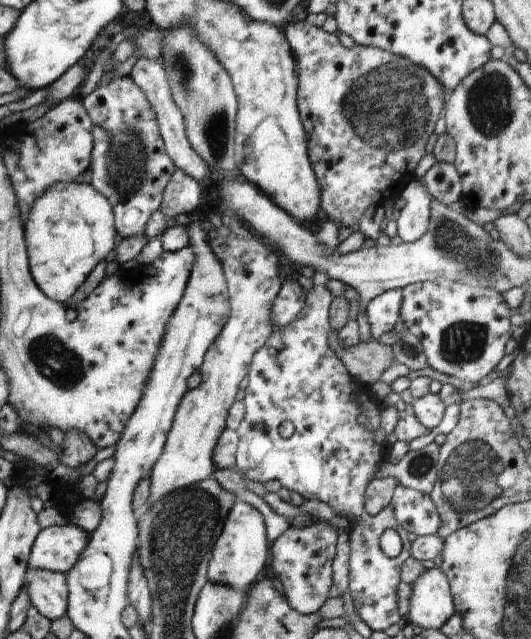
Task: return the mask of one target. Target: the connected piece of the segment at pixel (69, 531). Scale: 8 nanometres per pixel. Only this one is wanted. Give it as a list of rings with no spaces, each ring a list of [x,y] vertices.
[[[70,522],[66,526],[52,526],[42,530],[29,557],[32,570],[49,570],[50,572],[70,572],[80,561],[81,555],[88,548],[91,534]]]

